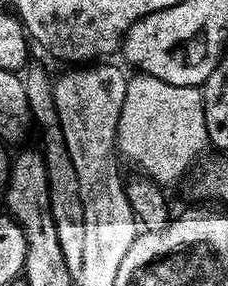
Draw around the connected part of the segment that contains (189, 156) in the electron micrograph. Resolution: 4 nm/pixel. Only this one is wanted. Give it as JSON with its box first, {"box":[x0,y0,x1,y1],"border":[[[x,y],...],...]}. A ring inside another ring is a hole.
{"box":[117,74,208,186],"border":[[[142,74],[128,79],[124,106],[121,107],[117,149],[124,161],[127,159],[136,164],[146,179],[168,186],[177,183],[187,171],[190,173],[191,163],[195,159],[198,161],[208,148],[203,94],[199,88],[173,86],[161,82],[161,78]]]}

